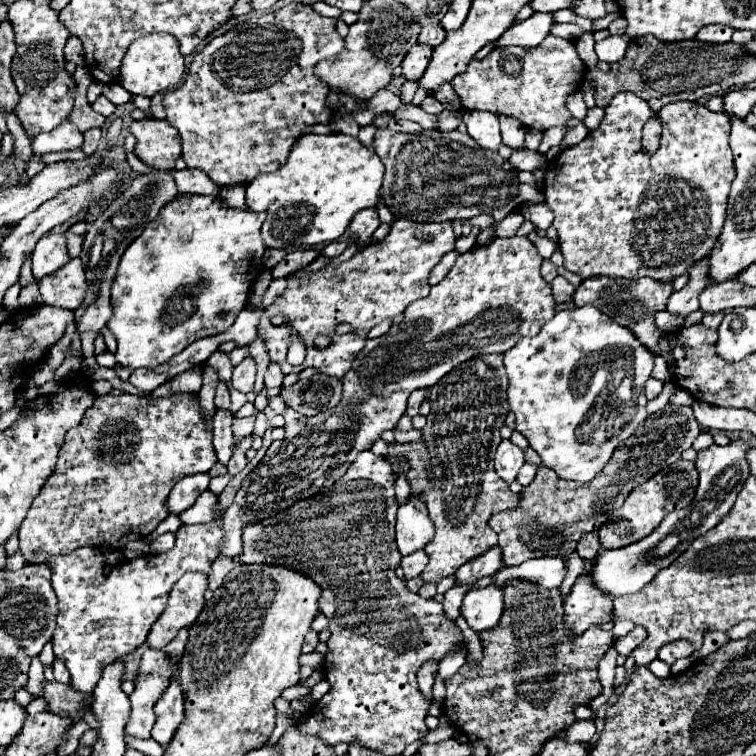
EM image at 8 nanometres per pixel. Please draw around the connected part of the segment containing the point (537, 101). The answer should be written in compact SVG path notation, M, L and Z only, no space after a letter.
M549 35L543 39L541 45L525 49L525 47L505 47L505 49L493 49L485 59L471 61L467 65L467 71L455 75L451 79L451 85L455 93L461 99L461 107L465 111L491 111L491 113L505 113L511 117L517 117L527 129L535 131L547 131L549 127L565 125L571 119L569 109L565 107L565 99L569 93L573 93L579 83L583 81L585 63L579 59L575 41L573 39L561 39Z

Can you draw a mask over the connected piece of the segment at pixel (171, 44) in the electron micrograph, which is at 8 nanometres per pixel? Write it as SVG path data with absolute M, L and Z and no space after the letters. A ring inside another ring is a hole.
M147 35L137 41L133 41L123 57L121 63L121 73L119 73L119 83L123 89L127 89L131 95L143 95L143 97L153 97L157 91L167 91L173 89L181 83L183 73L185 73L185 63L183 55L179 51L179 43L173 35Z

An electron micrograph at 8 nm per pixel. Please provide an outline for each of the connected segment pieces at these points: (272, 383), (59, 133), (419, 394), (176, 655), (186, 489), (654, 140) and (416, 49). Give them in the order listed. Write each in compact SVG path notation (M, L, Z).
M271 363L269 365L269 373L265 373L265 385L267 387L281 387L281 381L283 381L283 373L279 369L275 369L279 365Z
M69 121L61 123L61 127L55 127L51 133L41 133L33 137L31 141L33 155L43 155L51 151L69 151L81 145L83 145L83 135Z
M417 389L417 391L411 393L411 397L409 397L409 401L407 401L407 411L405 411L409 417L419 415L419 405L421 405L421 401L425 399L425 395L427 395L427 389Z
M183 627L183 629L177 633L177 637L165 647L165 651L169 653L169 659L171 659L173 663L179 663L179 659L181 659L181 655L183 655L183 649L185 649L185 643L187 643L187 635L189 635L189 627Z
M201 473L201 475L191 475L181 479L169 493L165 505L169 509L171 515L181 515L185 509L189 509L195 499L207 489L209 485L209 475Z
M657 116L645 124L641 141L643 153L653 155L657 151L660 143L661 130L662 127Z
M413 45L413 49L405 55L401 67L403 67L403 77L405 79L413 79L413 81L419 81L431 61L431 55L433 55L433 47L429 45Z

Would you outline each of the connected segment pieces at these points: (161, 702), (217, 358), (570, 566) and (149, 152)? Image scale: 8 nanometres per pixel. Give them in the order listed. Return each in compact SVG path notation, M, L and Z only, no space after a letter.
M173 675L169 679L167 689L161 693L161 697L155 703L155 715L157 715L157 723L153 725L151 737L159 743L159 745L167 745L173 737L173 733L177 731L177 727L183 721L183 703L185 703L185 691L181 691L181 683L179 683L179 675Z
M217 349L217 351L213 351L213 353L207 357L205 365L207 365L207 367L213 367L213 369L217 371L219 379L229 381L231 371L233 371L233 365L231 365L231 359L229 359L229 353L223 353L223 351Z
M573 551L569 557L565 557L565 567L567 567L567 575L565 575L565 579L563 579L561 587L559 587L561 599L567 599L567 595L569 595L571 587L573 587L575 579L581 575L581 571L583 571L583 567L585 567L585 559L581 559L581 557Z
M143 119L131 123L131 135L135 135L135 155L149 167L159 171L171 171L181 155L181 137L177 129L165 119Z

